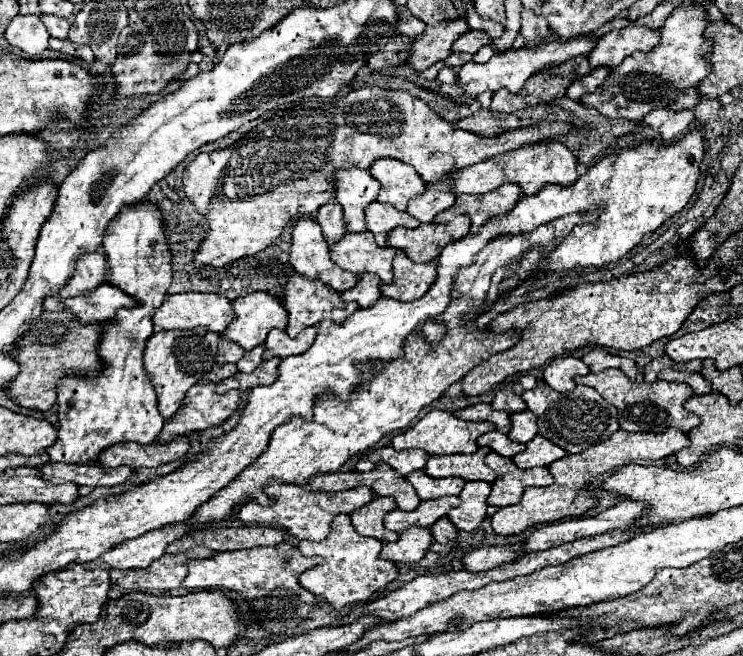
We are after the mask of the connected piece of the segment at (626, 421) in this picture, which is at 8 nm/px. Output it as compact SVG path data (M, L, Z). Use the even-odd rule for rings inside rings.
M610 368L598 374L586 374L576 380L576 384L592 386L604 400L608 400L618 410L620 428L626 432L666 432L666 428L676 428L684 434L688 434L692 428L700 424L700 418L696 414L690 414L684 408L684 402L690 400L694 394L688 384L676 384L676 382L664 382L658 380L654 384L646 382L630 382L626 374L618 368Z

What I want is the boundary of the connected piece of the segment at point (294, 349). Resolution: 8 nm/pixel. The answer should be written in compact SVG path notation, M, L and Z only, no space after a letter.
M316 326L302 330L296 338L288 338L288 334L282 330L272 330L266 338L264 360L270 360L274 356L286 358L292 354L302 354L314 344L314 338L316 338Z

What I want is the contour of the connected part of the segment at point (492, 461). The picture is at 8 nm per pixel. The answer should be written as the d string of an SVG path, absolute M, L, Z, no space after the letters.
M490 452L486 456L486 464L496 472L496 480L492 484L492 492L488 496L488 504L496 508L504 508L510 504L518 504L522 498L522 492L530 486L550 486L552 474L548 468L530 468L520 470L514 466L510 458L502 458L496 452Z

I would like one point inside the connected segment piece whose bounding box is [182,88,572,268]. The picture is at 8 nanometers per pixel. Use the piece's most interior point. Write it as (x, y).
(253, 191)

